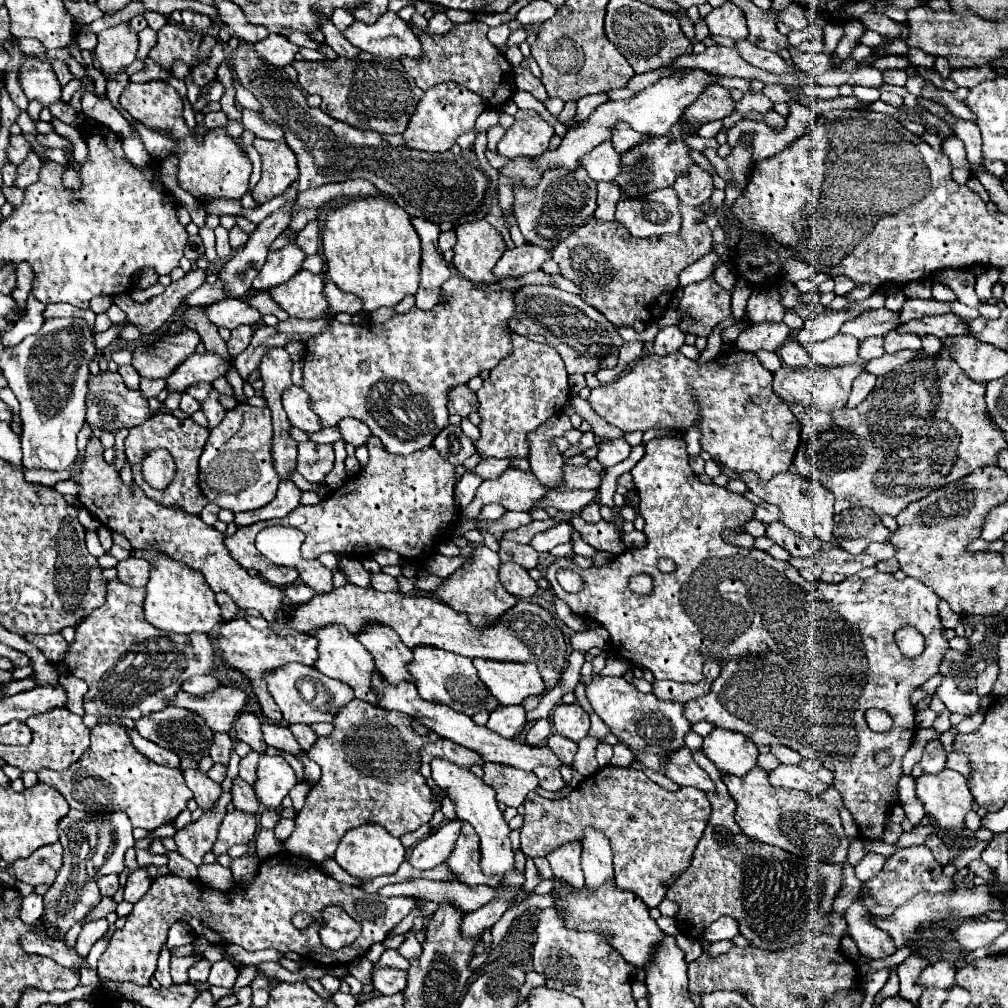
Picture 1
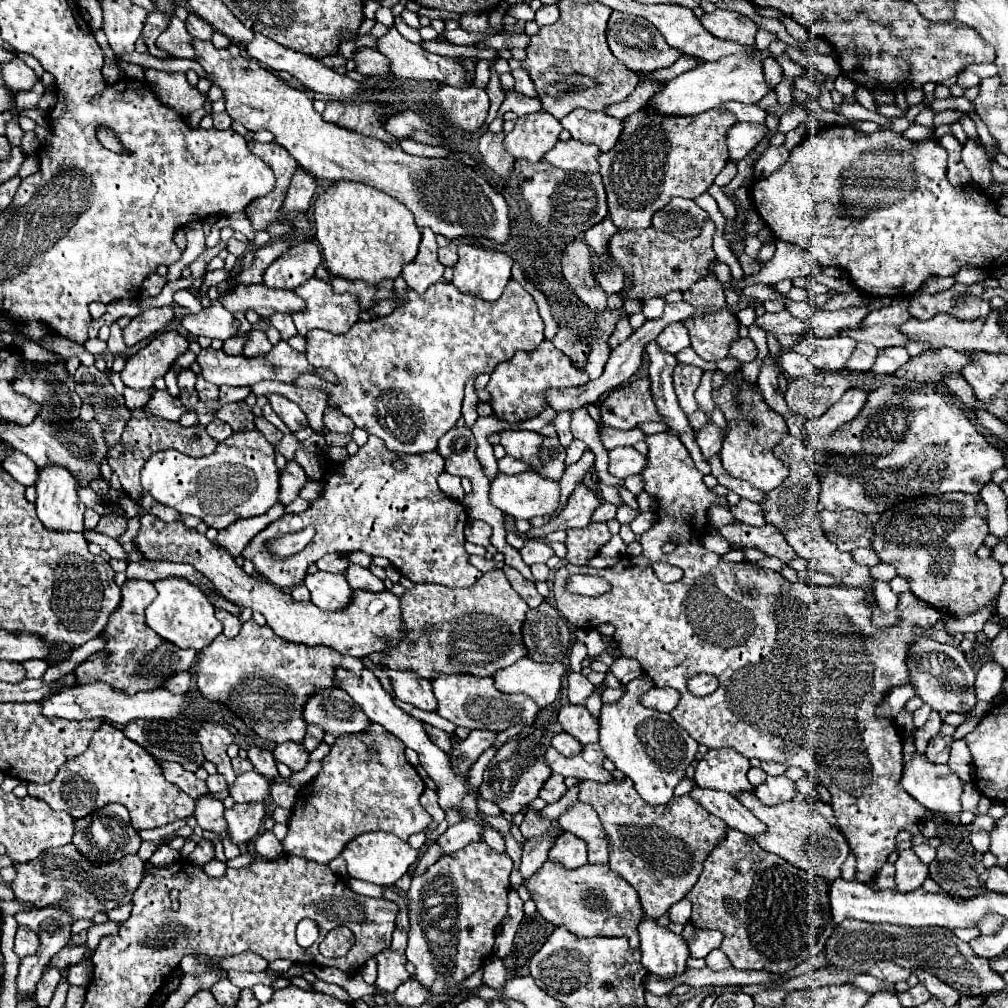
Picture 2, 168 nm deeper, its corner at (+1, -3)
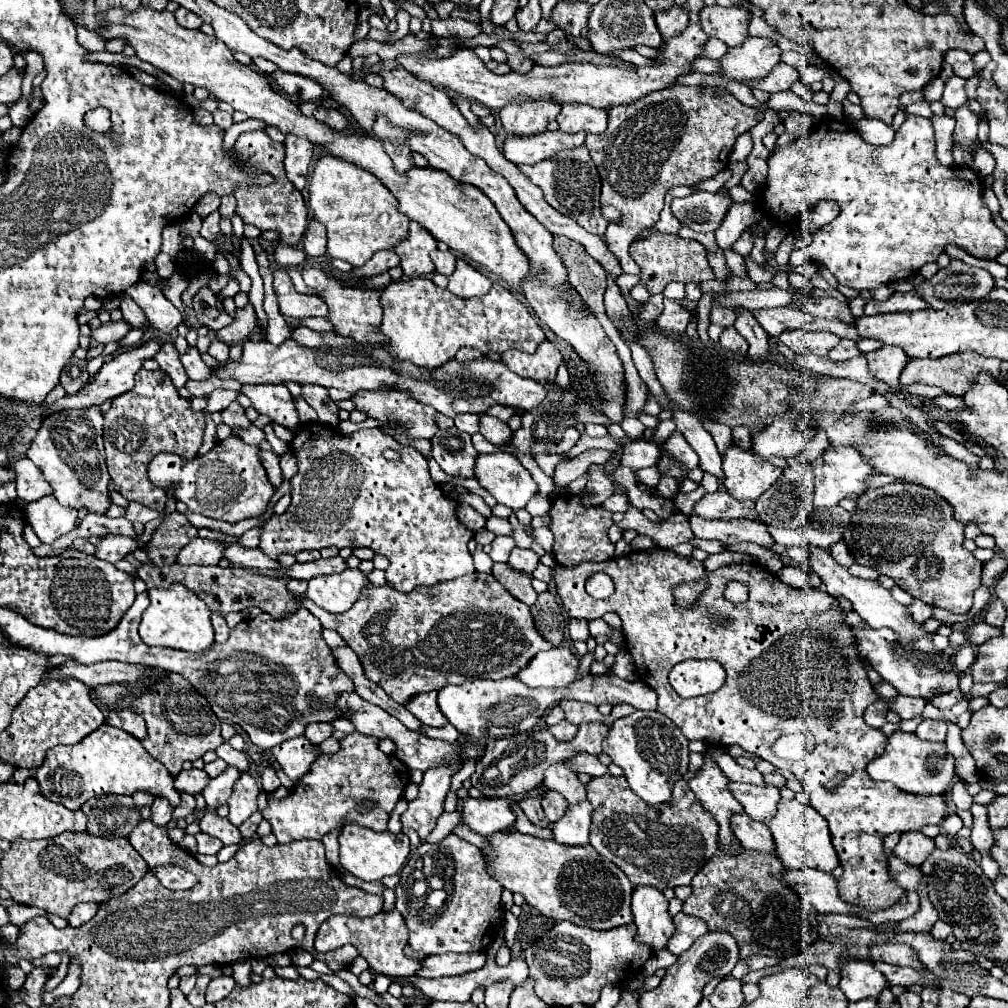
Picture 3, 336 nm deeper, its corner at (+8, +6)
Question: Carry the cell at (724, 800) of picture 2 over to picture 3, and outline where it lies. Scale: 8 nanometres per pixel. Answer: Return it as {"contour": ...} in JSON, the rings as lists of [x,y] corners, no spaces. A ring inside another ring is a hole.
{"contour":[[[743,814],[739,818],[731,818],[731,826],[743,848],[775,854],[773,836],[763,822],[755,822],[753,818],[747,818],[747,814]]]}

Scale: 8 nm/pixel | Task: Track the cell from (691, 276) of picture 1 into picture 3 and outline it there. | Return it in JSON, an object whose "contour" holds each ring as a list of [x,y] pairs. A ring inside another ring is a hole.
{"contour":[[[671,282],[665,287],[663,295],[667,299],[681,300],[685,297],[685,284]]]}

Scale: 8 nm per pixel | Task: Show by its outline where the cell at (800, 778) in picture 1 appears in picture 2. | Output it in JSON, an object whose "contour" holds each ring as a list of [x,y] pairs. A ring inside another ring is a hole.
{"contour":[[[776,775],[776,777],[768,777],[762,785],[758,785],[754,793],[764,805],[778,805],[782,801],[794,799],[796,787],[792,779],[784,775]]]}

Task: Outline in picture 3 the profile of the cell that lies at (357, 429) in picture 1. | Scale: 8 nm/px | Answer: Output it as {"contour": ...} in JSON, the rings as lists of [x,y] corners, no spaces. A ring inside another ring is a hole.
{"contour":[[[301,384],[301,396],[317,412],[321,424],[325,424],[329,428],[337,428],[339,408],[329,398],[327,388],[321,388],[321,386],[315,386],[315,384]]]}

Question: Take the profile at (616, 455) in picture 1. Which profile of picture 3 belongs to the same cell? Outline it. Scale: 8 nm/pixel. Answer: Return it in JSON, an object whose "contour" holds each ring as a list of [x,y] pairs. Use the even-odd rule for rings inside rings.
{"contour":[[[651,440],[629,442],[627,446],[621,448],[621,464],[631,468],[631,470],[641,470],[641,468],[657,466],[661,456],[663,456],[661,444],[655,444]]]}

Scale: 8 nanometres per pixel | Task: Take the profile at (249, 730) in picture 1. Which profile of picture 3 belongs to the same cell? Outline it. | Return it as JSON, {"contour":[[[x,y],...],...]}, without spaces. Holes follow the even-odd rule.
{"contour":[[[265,768],[265,770],[263,770],[261,780],[263,780],[263,782],[261,782],[261,784],[263,784],[263,790],[265,790],[267,794],[269,794],[269,792],[275,792],[275,790],[281,786],[275,770],[271,770],[271,768]]]}

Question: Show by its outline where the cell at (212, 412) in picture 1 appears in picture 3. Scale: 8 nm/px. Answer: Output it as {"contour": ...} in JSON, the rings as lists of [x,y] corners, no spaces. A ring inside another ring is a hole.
{"contour":[[[189,346],[187,352],[181,354],[181,362],[183,362],[183,366],[185,366],[185,370],[187,370],[191,380],[205,380],[209,376],[207,372],[211,372],[207,368],[207,364],[203,362],[201,352],[195,346]]]}

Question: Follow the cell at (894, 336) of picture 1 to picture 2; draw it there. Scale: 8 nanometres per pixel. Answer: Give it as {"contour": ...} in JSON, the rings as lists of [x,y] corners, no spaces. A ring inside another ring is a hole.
{"contour":[[[904,347],[880,349],[878,351],[878,359],[876,359],[872,371],[874,373],[880,373],[880,375],[890,375],[896,369],[900,369],[908,359],[910,359],[910,355],[908,355],[908,351]]]}

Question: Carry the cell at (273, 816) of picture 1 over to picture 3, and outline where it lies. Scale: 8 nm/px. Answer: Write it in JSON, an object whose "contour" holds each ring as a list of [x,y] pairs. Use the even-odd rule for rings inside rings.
{"contour":[[[260,811],[253,813],[241,826],[239,831],[243,838],[251,838],[257,831],[258,825],[263,820]]]}

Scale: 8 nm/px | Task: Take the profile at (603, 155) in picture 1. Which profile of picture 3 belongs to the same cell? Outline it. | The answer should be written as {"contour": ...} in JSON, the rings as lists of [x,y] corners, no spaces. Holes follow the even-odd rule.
{"contour":[[[561,130],[543,132],[537,136],[509,136],[503,142],[503,156],[513,164],[537,164],[545,158],[551,158],[559,150],[577,148],[585,142],[585,132],[563,134]]]}

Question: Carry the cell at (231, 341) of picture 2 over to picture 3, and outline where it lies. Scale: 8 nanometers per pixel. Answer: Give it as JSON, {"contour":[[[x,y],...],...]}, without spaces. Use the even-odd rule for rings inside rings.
{"contour":[[[217,338],[211,342],[211,346],[209,346],[209,354],[213,356],[213,358],[217,358],[219,362],[227,362],[229,360],[229,346],[225,344],[225,342],[219,342]]]}

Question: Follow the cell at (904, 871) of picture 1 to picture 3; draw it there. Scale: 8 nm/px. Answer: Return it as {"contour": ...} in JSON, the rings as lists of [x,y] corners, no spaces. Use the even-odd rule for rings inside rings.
{"contour":[[[903,832],[899,844],[893,850],[893,854],[907,860],[907,862],[913,862],[915,866],[921,866],[923,860],[933,850],[935,850],[935,842],[931,838],[927,838],[925,834],[921,834],[921,832]]]}

